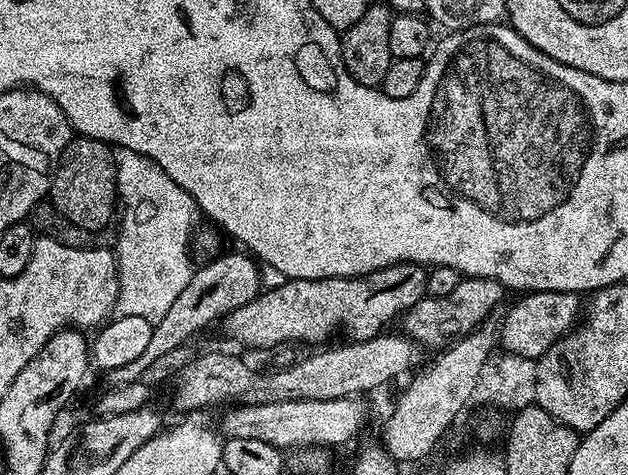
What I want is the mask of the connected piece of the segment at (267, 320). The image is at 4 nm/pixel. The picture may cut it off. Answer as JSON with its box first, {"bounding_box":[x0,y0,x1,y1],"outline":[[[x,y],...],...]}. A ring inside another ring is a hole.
{"bounding_box":[222,264,428,348],"outline":[[[392,264],[388,268],[383,268],[382,270],[374,270],[370,274],[365,276],[347,276],[346,278],[322,278],[321,280],[290,280],[285,279],[284,284],[280,284],[277,288],[272,288],[269,290],[261,291],[260,295],[256,297],[255,300],[246,302],[246,306],[238,306],[238,310],[234,310],[225,316],[222,321],[222,327],[224,327],[224,332],[228,336],[233,336],[240,344],[245,344],[248,348],[276,348],[279,344],[316,344],[312,346],[320,346],[328,340],[332,335],[335,334],[339,328],[345,328],[346,331],[352,332],[350,334],[352,340],[369,340],[375,336],[381,335],[385,331],[384,328],[387,326],[391,320],[399,321],[403,317],[404,313],[410,310],[410,306],[414,306],[418,301],[423,298],[426,294],[426,278],[428,277],[428,272],[426,271],[425,265],[422,264]]]}

